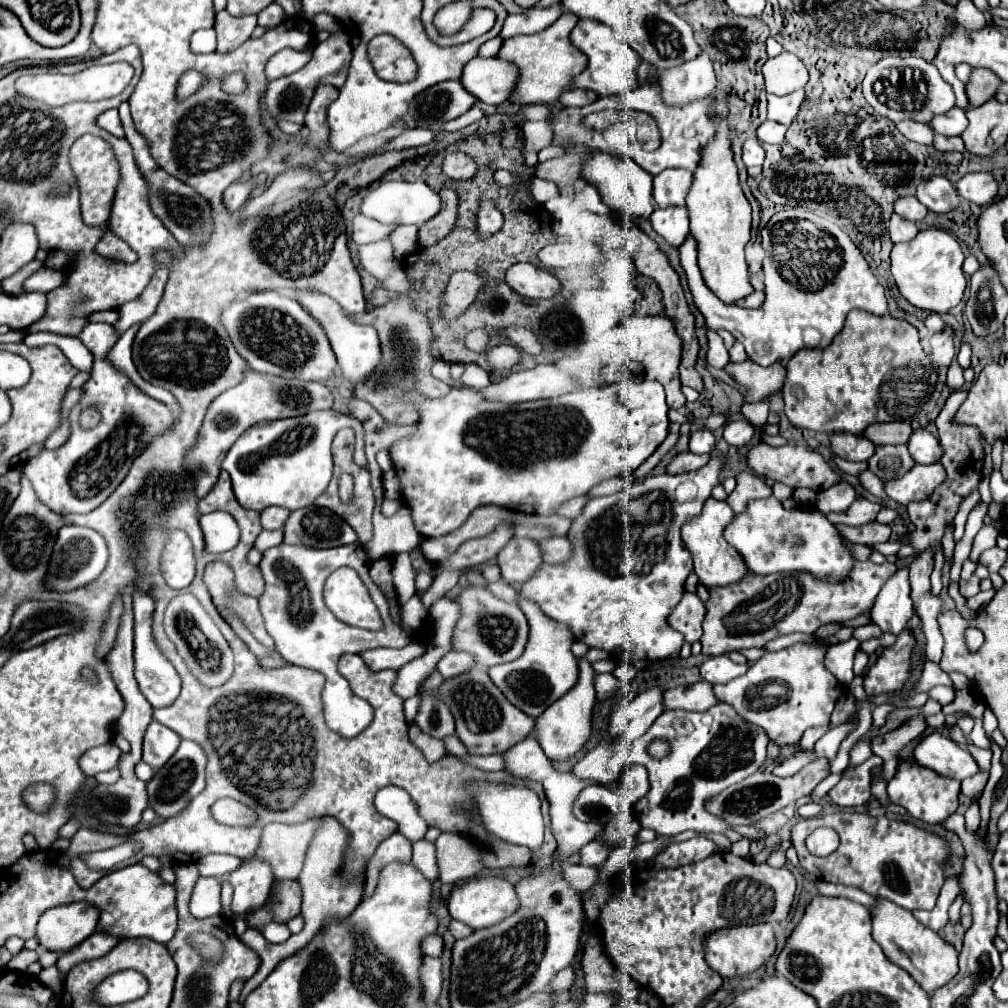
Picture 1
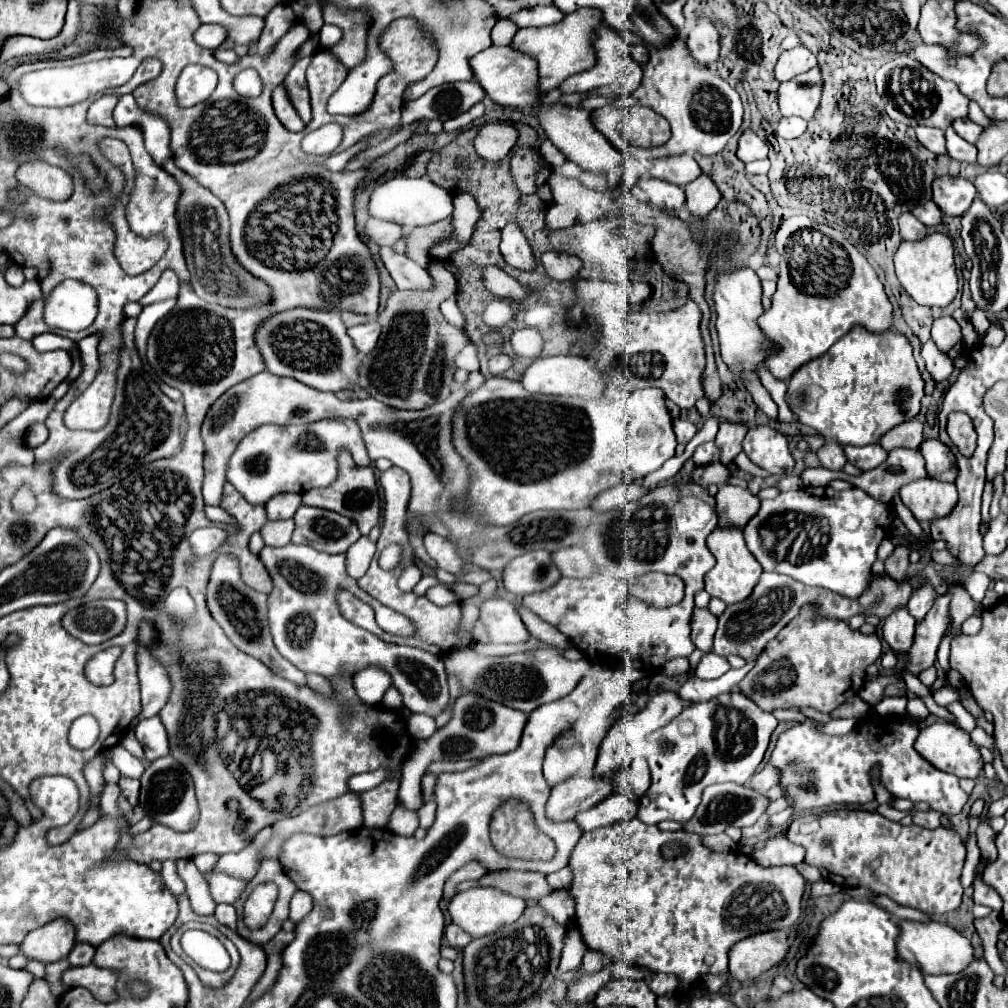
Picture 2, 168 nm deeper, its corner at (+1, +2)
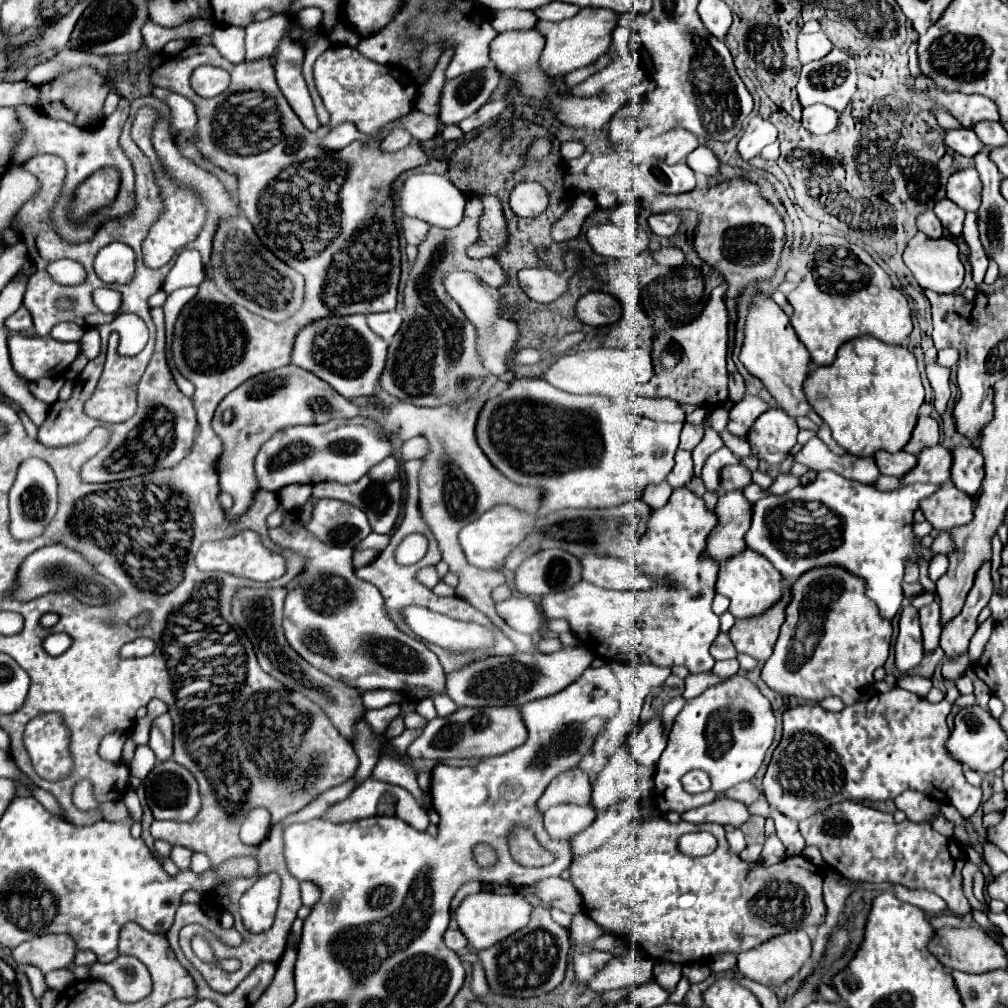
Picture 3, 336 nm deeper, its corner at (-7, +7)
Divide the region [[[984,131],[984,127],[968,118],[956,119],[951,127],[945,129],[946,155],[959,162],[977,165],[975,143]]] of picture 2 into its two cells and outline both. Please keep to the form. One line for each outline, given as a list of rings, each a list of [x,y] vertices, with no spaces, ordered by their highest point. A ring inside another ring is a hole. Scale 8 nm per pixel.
[[[968,118],[956,119],[952,127],[958,133],[959,137],[962,137],[967,143],[971,144],[975,144],[985,131],[984,127],[981,127],[981,125],[976,124]]]
[[[952,126],[945,129],[945,142],[947,150],[946,155],[949,156],[950,159],[977,165],[977,147],[975,144],[967,143],[965,139],[959,137]]]

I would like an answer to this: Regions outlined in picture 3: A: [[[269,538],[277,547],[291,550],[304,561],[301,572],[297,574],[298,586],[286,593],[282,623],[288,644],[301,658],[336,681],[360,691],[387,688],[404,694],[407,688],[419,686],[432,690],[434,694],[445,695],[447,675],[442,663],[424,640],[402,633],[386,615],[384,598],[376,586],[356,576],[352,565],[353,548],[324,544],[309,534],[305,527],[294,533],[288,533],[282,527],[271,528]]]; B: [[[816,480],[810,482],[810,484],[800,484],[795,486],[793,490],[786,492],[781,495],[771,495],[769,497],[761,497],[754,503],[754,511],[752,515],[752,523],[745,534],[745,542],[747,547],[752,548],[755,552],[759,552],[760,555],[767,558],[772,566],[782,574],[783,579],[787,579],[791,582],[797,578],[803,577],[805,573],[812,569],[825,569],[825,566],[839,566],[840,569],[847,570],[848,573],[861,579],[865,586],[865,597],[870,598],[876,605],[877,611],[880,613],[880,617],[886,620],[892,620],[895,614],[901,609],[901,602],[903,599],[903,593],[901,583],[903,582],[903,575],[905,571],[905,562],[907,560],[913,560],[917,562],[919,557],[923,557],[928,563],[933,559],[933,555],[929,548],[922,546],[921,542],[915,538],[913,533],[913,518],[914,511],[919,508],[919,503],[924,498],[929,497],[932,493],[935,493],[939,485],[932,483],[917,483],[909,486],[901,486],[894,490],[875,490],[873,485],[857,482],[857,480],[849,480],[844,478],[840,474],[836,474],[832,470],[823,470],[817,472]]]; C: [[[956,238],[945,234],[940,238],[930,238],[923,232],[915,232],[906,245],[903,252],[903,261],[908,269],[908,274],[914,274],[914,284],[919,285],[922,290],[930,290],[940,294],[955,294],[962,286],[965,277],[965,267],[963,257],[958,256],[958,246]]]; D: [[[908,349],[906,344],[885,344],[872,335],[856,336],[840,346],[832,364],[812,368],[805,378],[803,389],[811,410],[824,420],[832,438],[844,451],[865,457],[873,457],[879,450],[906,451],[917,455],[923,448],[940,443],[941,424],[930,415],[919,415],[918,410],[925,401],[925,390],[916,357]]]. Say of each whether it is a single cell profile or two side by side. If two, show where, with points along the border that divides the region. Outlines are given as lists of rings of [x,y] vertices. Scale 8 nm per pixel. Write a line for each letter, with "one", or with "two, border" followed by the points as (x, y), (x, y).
A: one
B: one
C: one
D: two, border (919, 415), (907, 442), (902, 448), (903, 450)

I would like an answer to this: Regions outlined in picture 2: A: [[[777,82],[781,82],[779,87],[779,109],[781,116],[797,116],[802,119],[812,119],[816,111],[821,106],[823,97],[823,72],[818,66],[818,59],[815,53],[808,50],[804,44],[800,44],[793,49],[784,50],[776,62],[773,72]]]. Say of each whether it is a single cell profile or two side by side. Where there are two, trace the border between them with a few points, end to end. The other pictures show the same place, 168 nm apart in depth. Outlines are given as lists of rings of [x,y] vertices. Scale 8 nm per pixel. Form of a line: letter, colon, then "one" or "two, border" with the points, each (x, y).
A: two, border (817, 66), (813, 66), (794, 78), (781, 83)

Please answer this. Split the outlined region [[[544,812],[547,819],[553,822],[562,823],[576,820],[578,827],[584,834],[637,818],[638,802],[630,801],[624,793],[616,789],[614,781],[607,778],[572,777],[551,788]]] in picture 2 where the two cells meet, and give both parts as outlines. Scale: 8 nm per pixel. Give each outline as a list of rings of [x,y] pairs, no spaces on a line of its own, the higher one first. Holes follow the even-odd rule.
[[[572,777],[551,788],[544,809],[547,819],[553,822],[575,820],[576,815],[594,807],[616,790],[614,781],[607,778]]]
[[[616,789],[605,799],[594,807],[582,811],[576,815],[575,820],[580,827],[582,834],[609,827],[615,823],[624,823],[625,821],[637,818],[638,802],[630,801],[624,793]]]

